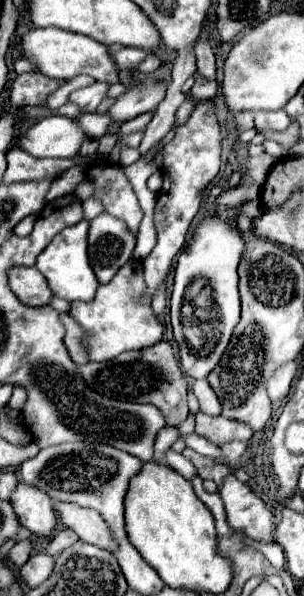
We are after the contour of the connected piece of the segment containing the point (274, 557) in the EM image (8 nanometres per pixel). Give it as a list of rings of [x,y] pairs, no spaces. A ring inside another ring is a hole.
[[[244,536],[244,542],[252,548],[258,548],[276,568],[284,568],[286,566],[286,558],[284,558],[284,550],[280,544],[262,544],[262,542],[252,542],[250,538]]]

